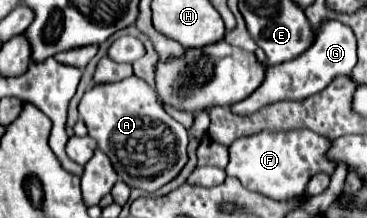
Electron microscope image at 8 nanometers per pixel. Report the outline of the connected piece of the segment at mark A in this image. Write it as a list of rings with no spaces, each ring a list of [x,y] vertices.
[[[128,77],[118,83],[94,85],[80,101],[80,117],[88,127],[88,135],[108,155],[118,177],[128,185],[154,193],[172,179],[166,173],[180,173],[188,161],[188,131],[170,117],[156,99],[154,89],[138,79]]]

